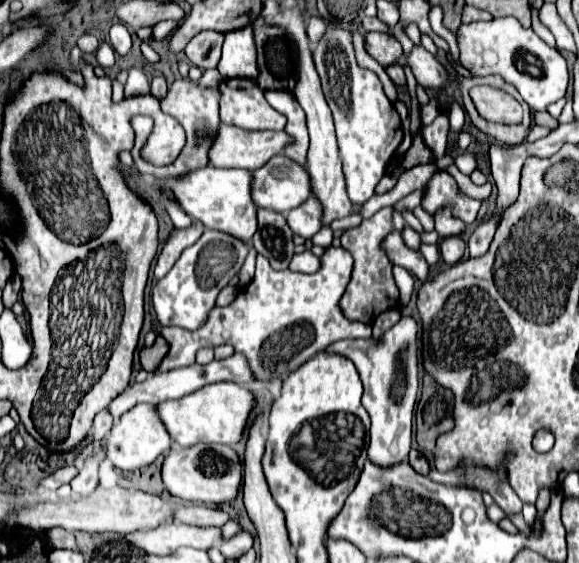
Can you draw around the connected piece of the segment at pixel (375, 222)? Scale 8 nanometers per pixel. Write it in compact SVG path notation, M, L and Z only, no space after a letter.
M384 207L370 219L364 219L358 227L346 229L340 237L342 247L348 249L354 257L354 277L350 279L346 293L340 299L340 307L348 319L372 323L374 317L380 315L382 311L386 311L390 307L400 307L398 287L392 277L392 263L390 263L390 259L386 259L386 251L382 247L386 235L390 235L390 231L394 231L392 213L394 213L392 207Z

